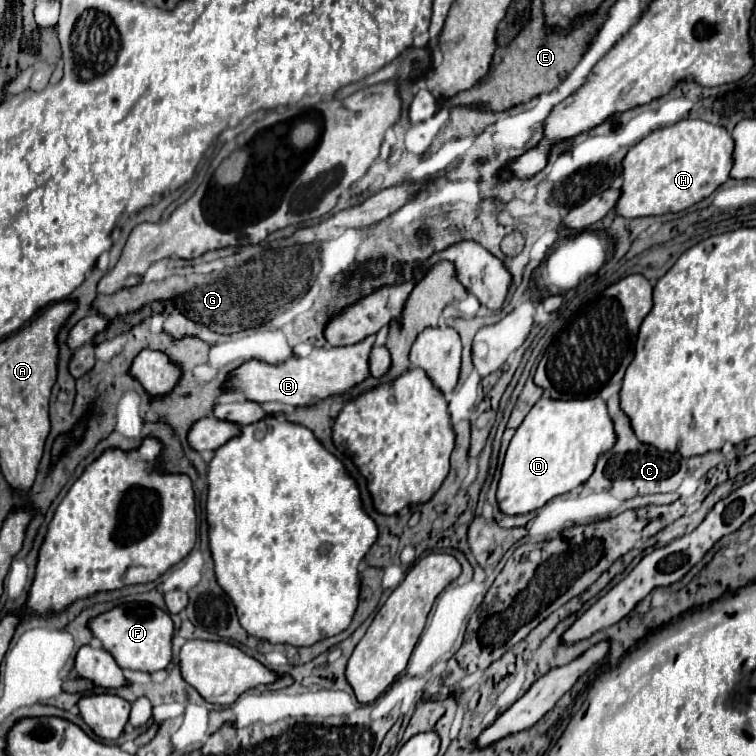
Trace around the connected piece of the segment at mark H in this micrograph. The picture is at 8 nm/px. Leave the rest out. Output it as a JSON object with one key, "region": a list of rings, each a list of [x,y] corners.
{"region":[[[683,119],[649,133],[623,159],[623,193],[615,211],[633,219],[679,213],[699,203],[729,179],[733,147],[733,137],[725,127],[701,119]]]}

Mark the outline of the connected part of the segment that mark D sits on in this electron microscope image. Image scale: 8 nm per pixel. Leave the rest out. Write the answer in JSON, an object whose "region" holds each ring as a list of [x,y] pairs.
{"region":[[[544,391],[541,398],[519,425],[503,461],[497,501],[499,509],[507,515],[531,513],[543,507],[551,497],[567,493],[585,483],[595,471],[597,457],[609,451],[617,441],[613,421],[609,419],[605,401],[601,397],[563,401],[549,399],[550,393]]]}

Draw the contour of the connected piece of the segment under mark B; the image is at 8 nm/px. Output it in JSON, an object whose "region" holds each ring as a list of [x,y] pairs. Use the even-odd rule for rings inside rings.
{"region":[[[367,337],[357,345],[323,347],[313,349],[305,359],[293,357],[283,365],[269,365],[261,361],[247,361],[233,371],[233,377],[225,383],[231,391],[245,393],[247,399],[263,405],[265,411],[290,413],[313,405],[317,399],[343,395],[369,377],[369,351],[375,337]]]}

